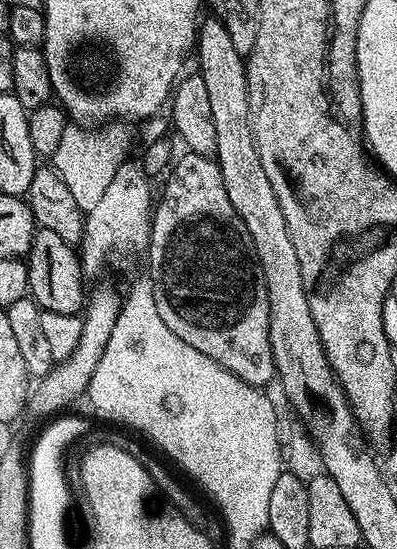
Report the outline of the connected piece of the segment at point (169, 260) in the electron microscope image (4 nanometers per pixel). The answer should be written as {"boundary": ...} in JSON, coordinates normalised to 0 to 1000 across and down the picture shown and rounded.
{"boundary":[[[463,279],[451,290],[453,284],[421,321],[413,357],[406,362],[401,357],[383,386],[383,417],[368,455],[398,570],[408,585],[469,621],[469,628],[489,628],[499,643],[519,643],[519,650],[632,705],[673,707],[673,698],[695,690],[695,667],[680,636],[675,528],[645,472],[640,439],[620,410],[610,410],[610,395],[599,395],[589,373],[579,373],[579,359],[569,359],[569,337],[559,337],[559,315],[542,288]]]}

